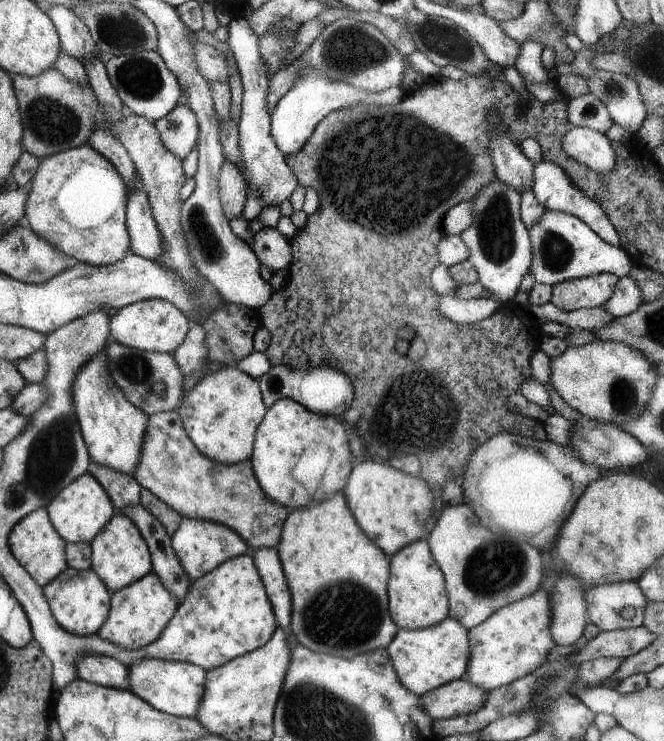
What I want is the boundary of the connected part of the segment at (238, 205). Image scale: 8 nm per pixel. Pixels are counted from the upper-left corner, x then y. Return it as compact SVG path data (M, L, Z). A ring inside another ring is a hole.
M228 160L222 164L218 183L220 190L220 202L226 218L238 218L242 216L244 204L248 196L247 184L238 167Z

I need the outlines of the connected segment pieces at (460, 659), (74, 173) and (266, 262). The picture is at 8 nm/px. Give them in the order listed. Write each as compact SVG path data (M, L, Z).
M448 615L442 622L421 629L398 629L392 642L386 647L400 684L412 694L420 696L449 682L464 678L468 670L470 640L468 629Z
M83 144L44 157L41 159L40 166L38 166L38 170L36 171L36 174L34 174L34 178L32 178L27 188L29 193L28 198L26 199L25 215L28 217L31 229L62 253L68 254L68 256L74 256L74 258L82 264L108 266L116 264L119 260L126 258L131 252L131 242L126 218L129 188L125 184L122 175L118 172L118 169L107 158L104 158L104 156L102 156L102 154L100 154L95 148L90 148L87 144Z
M262 228L255 233L253 242L253 251L263 266L273 273L289 268L292 262L291 242L277 228Z

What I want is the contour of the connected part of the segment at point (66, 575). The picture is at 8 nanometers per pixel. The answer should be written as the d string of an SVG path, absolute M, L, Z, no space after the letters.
M68 567L56 575L52 582L43 586L44 596L52 610L52 616L66 632L78 636L90 636L100 630L110 610L110 594L106 585L94 570L76 570Z

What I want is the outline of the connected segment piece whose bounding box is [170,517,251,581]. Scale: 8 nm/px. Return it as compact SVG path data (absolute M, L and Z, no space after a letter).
M183 517L178 530L170 539L172 548L174 548L184 572L188 574L191 581L202 578L202 576L208 574L208 572L214 570L216 566L229 558L251 552L248 544L228 526L193 518Z

